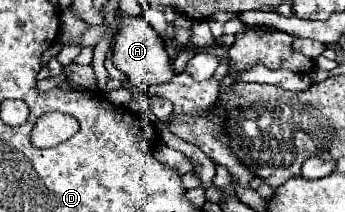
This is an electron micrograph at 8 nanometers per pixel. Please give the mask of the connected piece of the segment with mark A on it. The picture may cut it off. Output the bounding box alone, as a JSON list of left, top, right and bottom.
[112,16,174,84]

